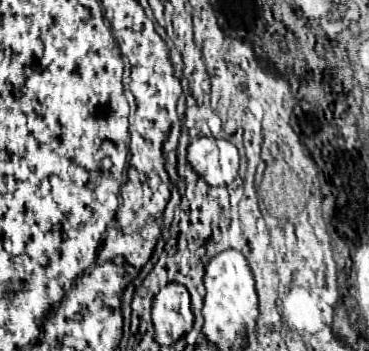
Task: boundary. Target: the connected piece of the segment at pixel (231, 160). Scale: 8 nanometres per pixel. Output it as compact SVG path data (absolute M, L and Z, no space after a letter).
M197 138L187 148L185 164L209 186L229 186L239 170L239 152L229 140Z

